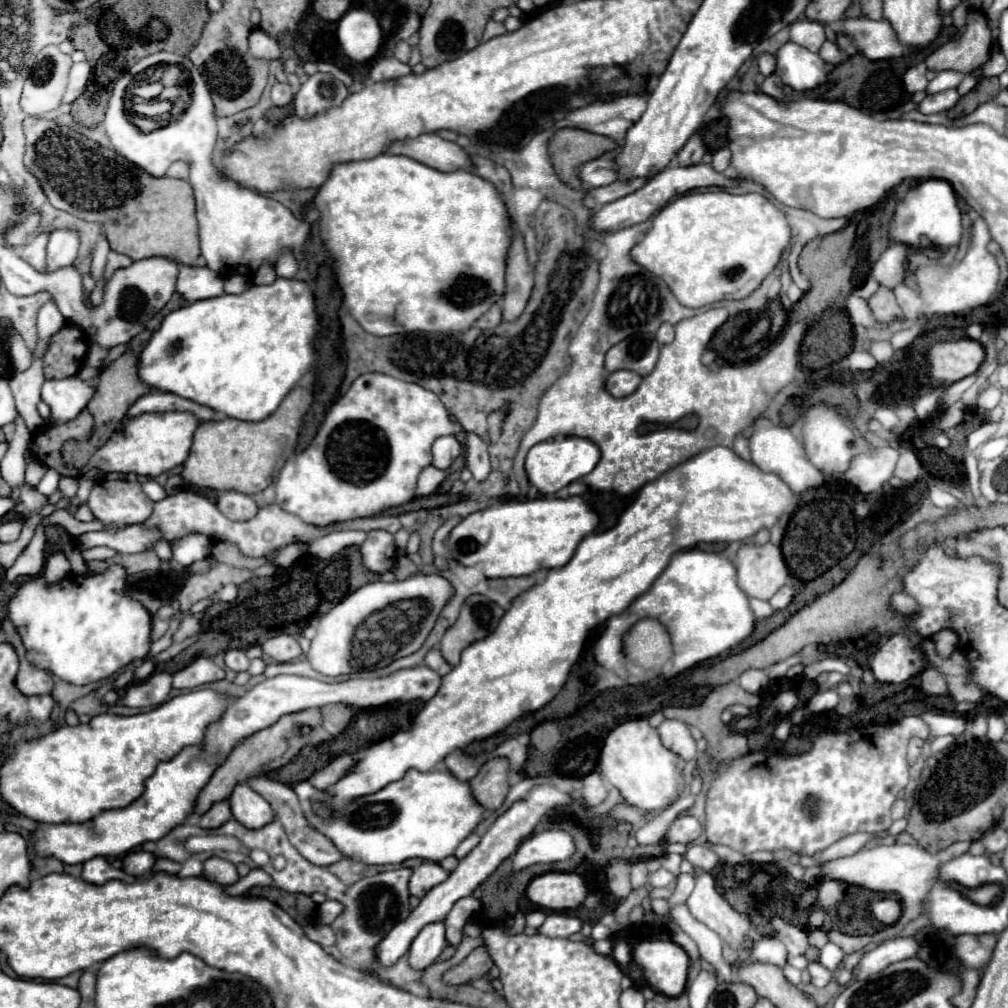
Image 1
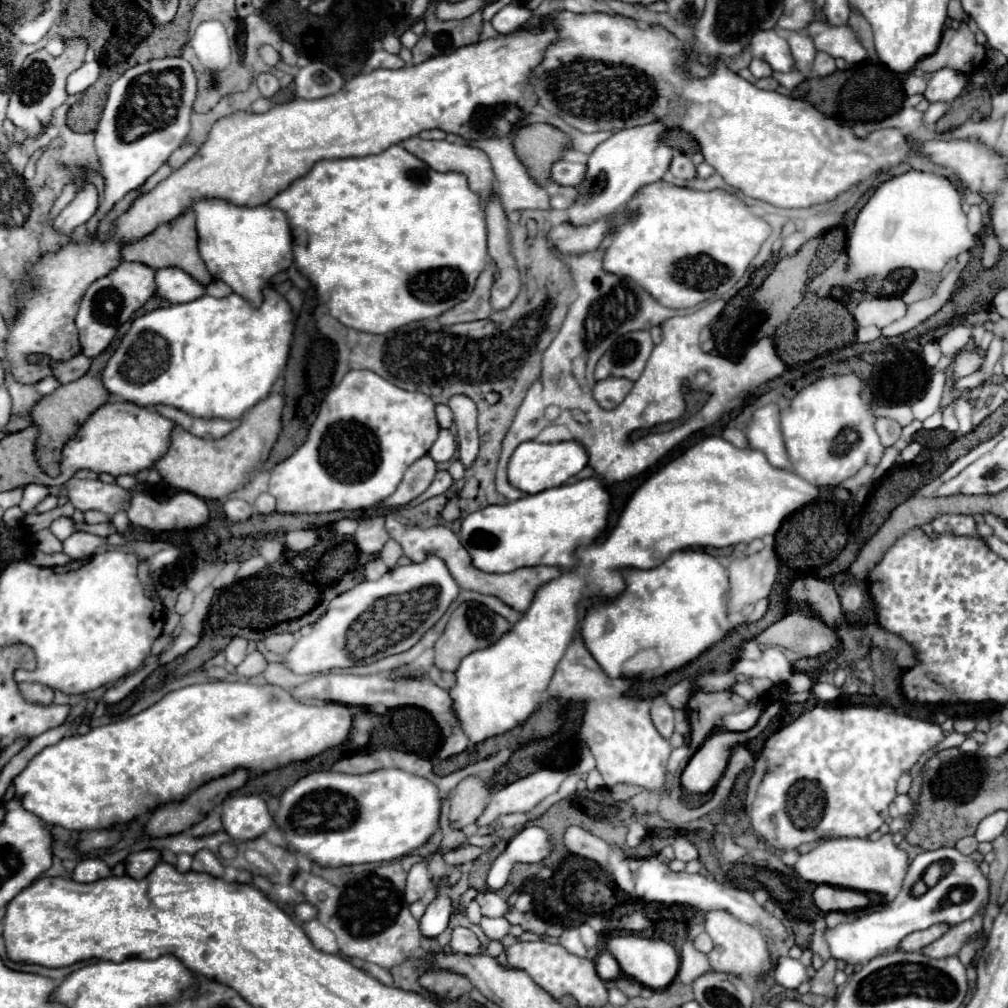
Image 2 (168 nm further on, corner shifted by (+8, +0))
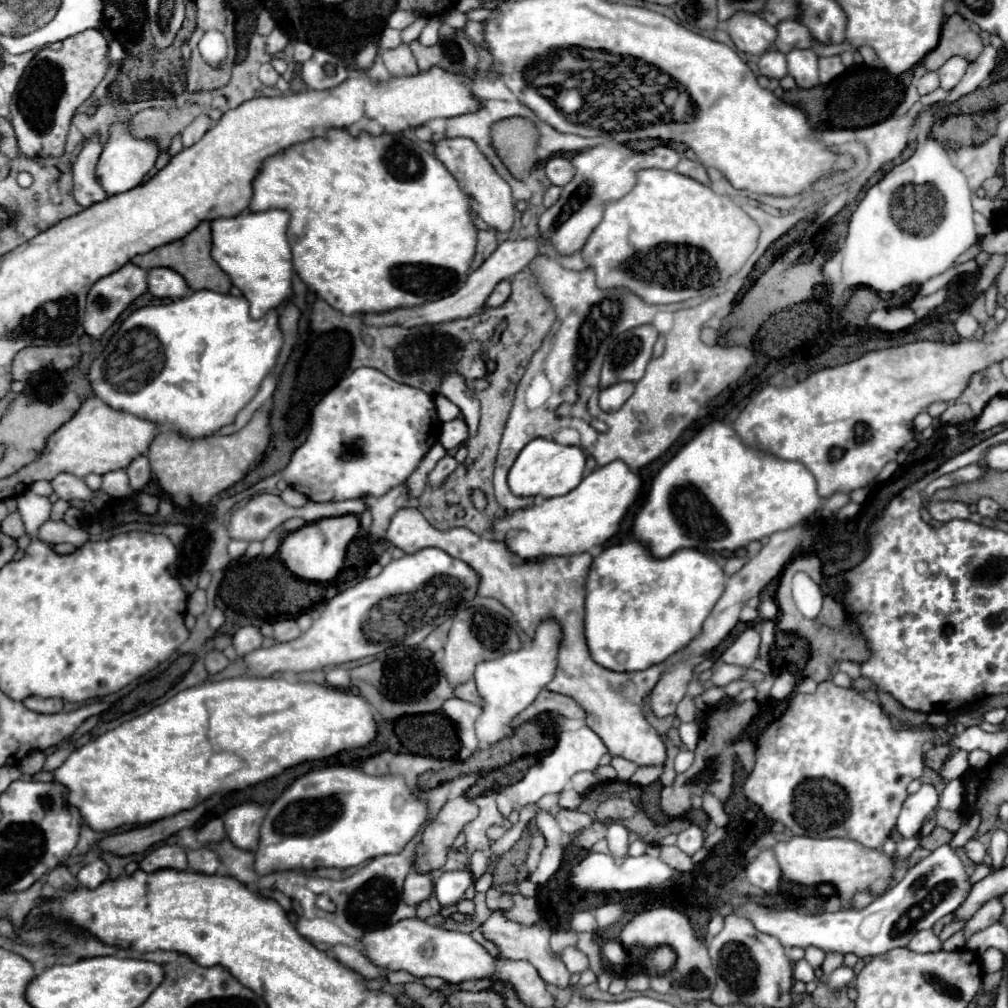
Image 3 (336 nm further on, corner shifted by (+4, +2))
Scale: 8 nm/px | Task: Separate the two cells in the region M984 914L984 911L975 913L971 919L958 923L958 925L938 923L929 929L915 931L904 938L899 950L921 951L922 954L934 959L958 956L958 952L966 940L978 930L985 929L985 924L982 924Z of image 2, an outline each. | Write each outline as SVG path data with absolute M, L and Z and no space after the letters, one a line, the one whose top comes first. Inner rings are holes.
M984 911L975 913L971 919L951 926L950 930L930 943L926 947L922 947L921 952L924 955L934 959L943 959L943 957L958 956L958 952L966 940L977 933L980 929L985 929L985 924L982 924L982 916Z
M938 923L936 925L932 925L929 929L915 931L915 933L904 938L901 942L899 950L906 952L921 951L922 947L930 945L930 943L933 943L933 941L939 939L939 937L945 935L950 928L951 925L947 925L946 923Z

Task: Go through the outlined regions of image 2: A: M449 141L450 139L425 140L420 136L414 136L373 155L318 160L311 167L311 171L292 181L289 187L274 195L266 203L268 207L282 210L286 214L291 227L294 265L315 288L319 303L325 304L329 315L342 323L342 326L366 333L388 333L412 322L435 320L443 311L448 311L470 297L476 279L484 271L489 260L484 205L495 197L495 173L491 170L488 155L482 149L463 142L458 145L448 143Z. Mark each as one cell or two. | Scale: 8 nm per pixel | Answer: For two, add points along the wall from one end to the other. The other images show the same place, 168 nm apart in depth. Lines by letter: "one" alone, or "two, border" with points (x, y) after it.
A: two, border (401, 143), (436, 170), (461, 172), (469, 188), (484, 204)

